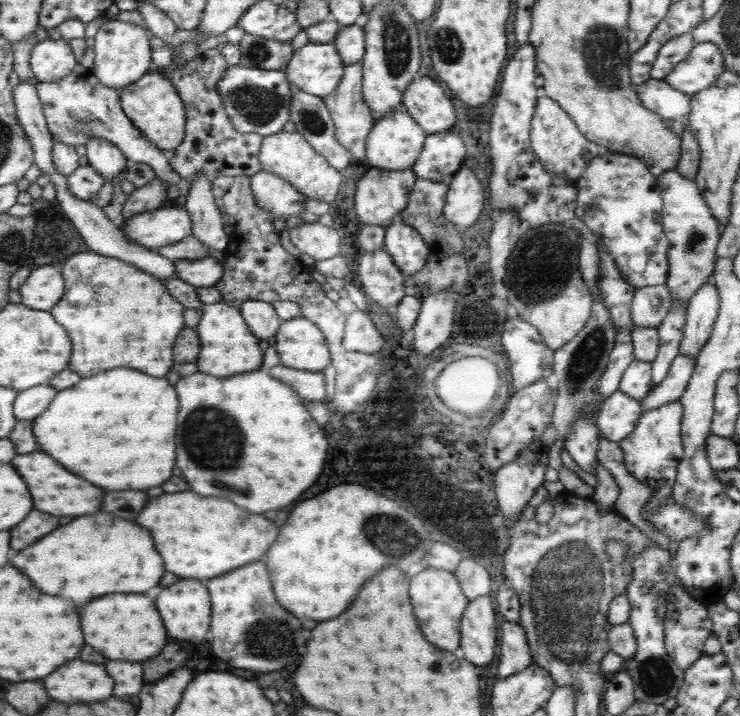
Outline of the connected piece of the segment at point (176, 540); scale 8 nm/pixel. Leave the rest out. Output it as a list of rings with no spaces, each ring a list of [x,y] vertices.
[[[176,492],[176,494],[162,494],[158,498],[150,498],[144,510],[136,516],[136,522],[152,532],[156,550],[162,554],[168,572],[174,572],[178,576],[198,578],[200,582],[222,576],[244,564],[262,561],[268,548],[276,542],[276,536],[280,534],[278,526],[268,518],[244,512],[242,508],[238,508],[228,500],[198,496],[196,492]]]

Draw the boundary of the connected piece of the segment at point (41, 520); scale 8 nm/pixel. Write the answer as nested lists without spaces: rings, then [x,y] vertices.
[[[32,510],[16,528],[12,528],[10,544],[16,550],[24,550],[28,544],[36,542],[44,534],[58,528],[58,524],[60,522],[58,522],[56,516],[50,516],[50,514],[40,512],[40,510]]]

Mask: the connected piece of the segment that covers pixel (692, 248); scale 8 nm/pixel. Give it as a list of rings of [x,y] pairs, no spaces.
[[[674,169],[657,172],[656,180],[658,180],[663,199],[661,223],[669,244],[667,252],[669,276],[665,285],[668,287],[673,302],[680,306],[688,306],[694,292],[704,283],[711,281],[716,269],[716,249],[722,226],[712,215],[694,179],[684,178]]]

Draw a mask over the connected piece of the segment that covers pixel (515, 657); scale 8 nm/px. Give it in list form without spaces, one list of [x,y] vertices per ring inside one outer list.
[[[509,621],[502,622],[498,678],[510,677],[523,672],[533,663],[533,657],[522,626]]]

